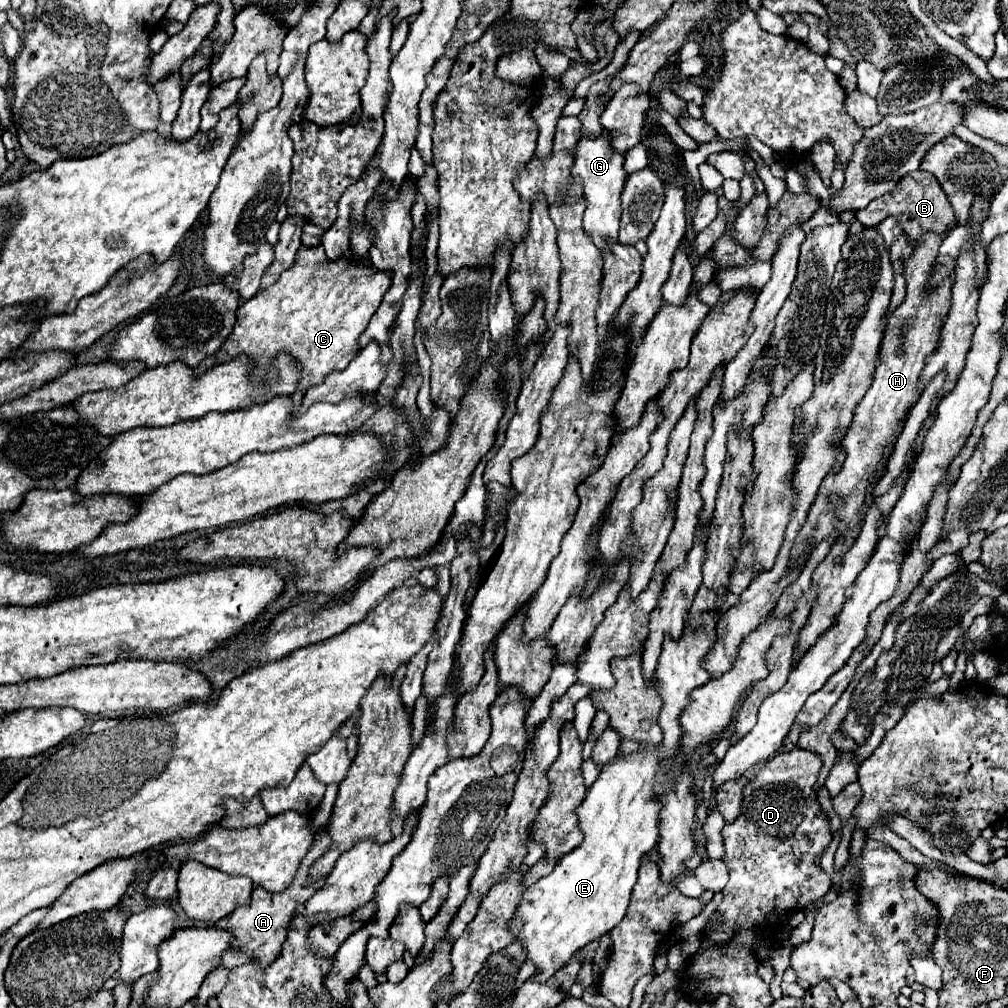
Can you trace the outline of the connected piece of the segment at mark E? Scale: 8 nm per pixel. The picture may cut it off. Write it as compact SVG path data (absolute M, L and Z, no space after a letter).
M644 745L632 753L618 751L618 755L602 767L594 785L588 787L582 805L576 809L584 841L574 851L560 857L550 875L538 879L534 885L530 885L530 889L524 891L524 897L514 915L516 921L510 923L510 931L528 949L528 959L536 963L538 981L542 983L548 981L548 977L552 977L562 965L570 961L574 951L596 941L622 921L630 901L632 887L638 877L640 859L652 849L656 849L660 841L662 805L660 801L656 801L654 783L656 775L660 775L660 771L664 769L666 767L660 765L658 759L658 747L654 745Z

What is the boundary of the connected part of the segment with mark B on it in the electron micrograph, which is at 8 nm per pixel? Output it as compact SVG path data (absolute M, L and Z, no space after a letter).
M924 171L910 173L908 177L904 177L904 181L900 181L900 185L896 185L896 189L892 189L892 193L886 193L884 197L876 197L876 201L872 201L868 209L862 209L860 213L856 213L856 219L864 227L874 227L886 217L896 217L900 225L906 227L912 239L920 239L928 231L948 233L956 225L956 217L954 217L954 211L946 193L940 189L940 183L936 181L936 177Z

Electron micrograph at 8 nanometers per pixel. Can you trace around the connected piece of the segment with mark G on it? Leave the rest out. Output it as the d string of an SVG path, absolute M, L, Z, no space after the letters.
M602 133L598 139L584 139L574 149L574 165L572 165L572 177L580 177L584 183L584 199L586 199L586 211L584 211L584 231L592 239L592 243L600 249L600 253L610 253L610 241L618 239L618 227L620 227L620 193L624 189L624 155L616 153L606 133Z

